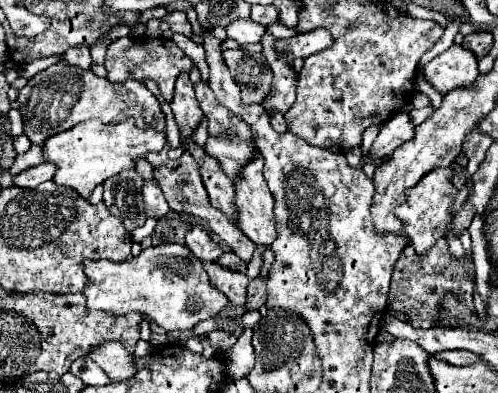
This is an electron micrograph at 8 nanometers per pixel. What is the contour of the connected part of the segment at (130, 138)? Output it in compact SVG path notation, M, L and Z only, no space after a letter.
M133 118L123 122L101 124L85 120L61 134L55 134L45 142L45 160L57 164L55 182L75 188L83 198L89 198L95 186L103 184L113 174L119 174L125 168L135 170L135 160L145 158L149 152L161 152L165 146L165 132L155 128L139 128Z

